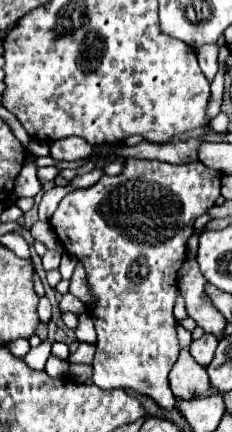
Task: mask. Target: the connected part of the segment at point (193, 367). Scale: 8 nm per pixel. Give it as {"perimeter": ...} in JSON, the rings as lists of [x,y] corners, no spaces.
{"perimeter":[[[188,349],[180,351],[180,357],[170,371],[170,387],[172,393],[182,399],[192,399],[196,395],[202,395],[210,387],[206,369],[192,359]]]}

